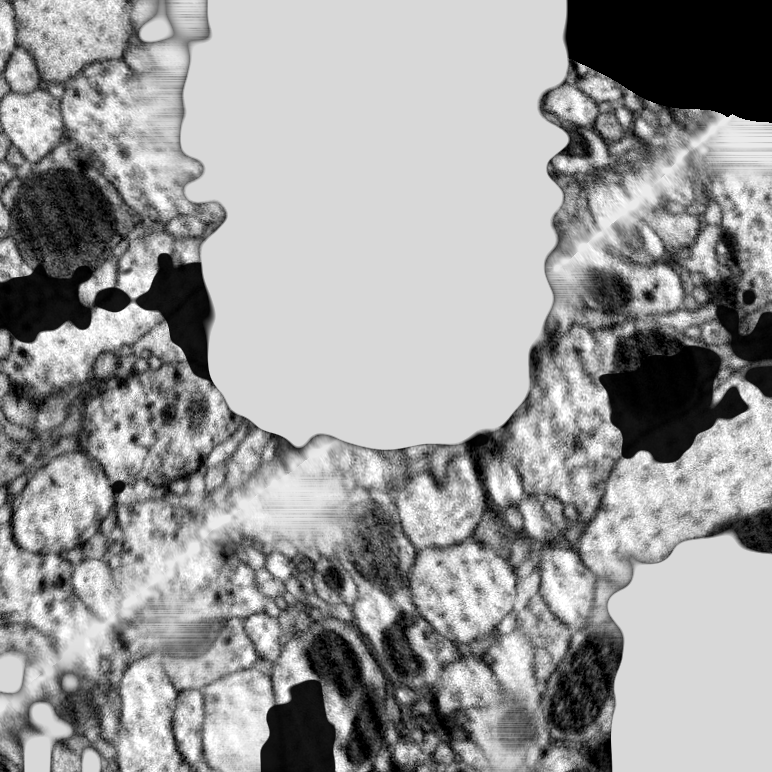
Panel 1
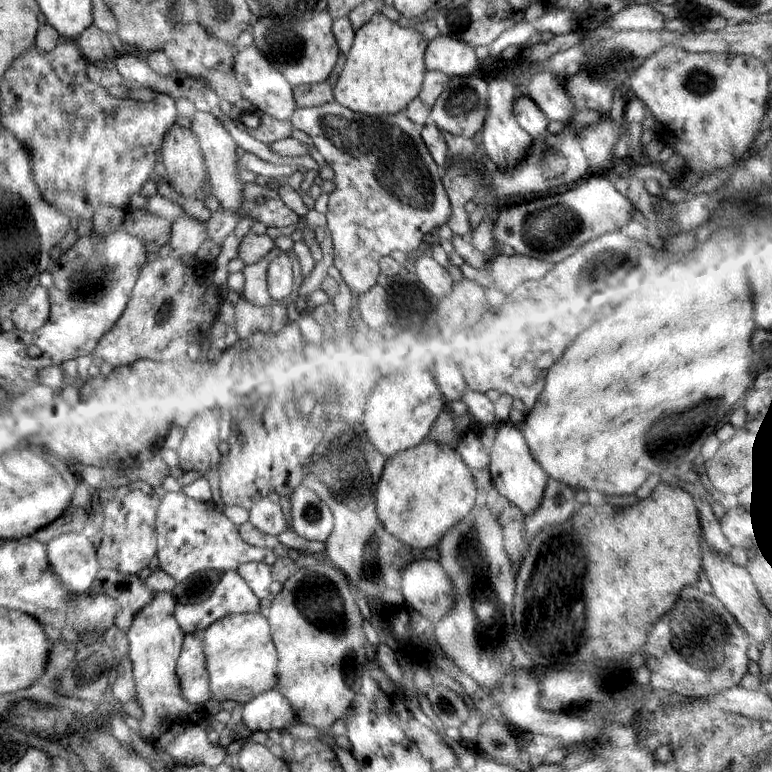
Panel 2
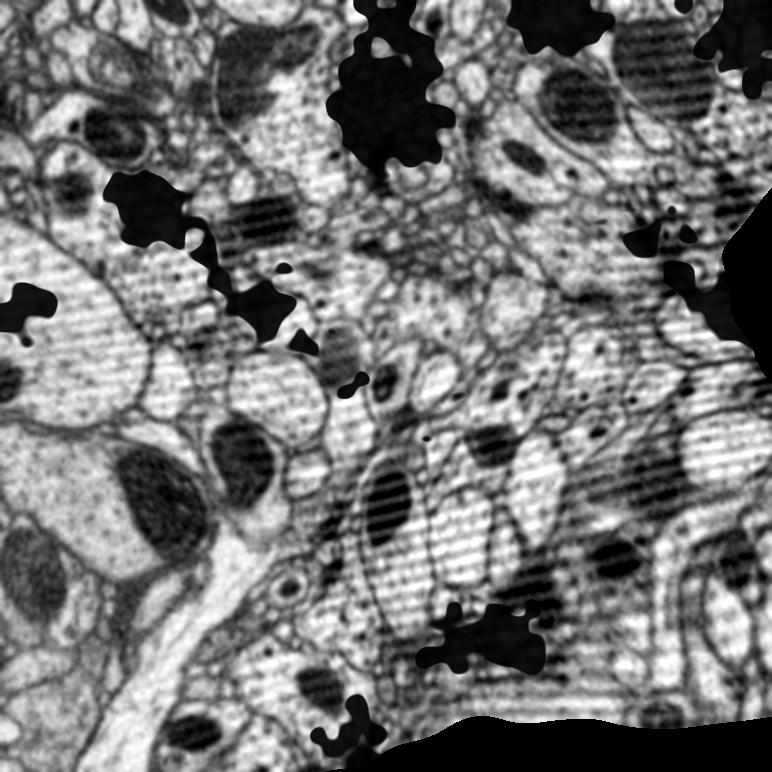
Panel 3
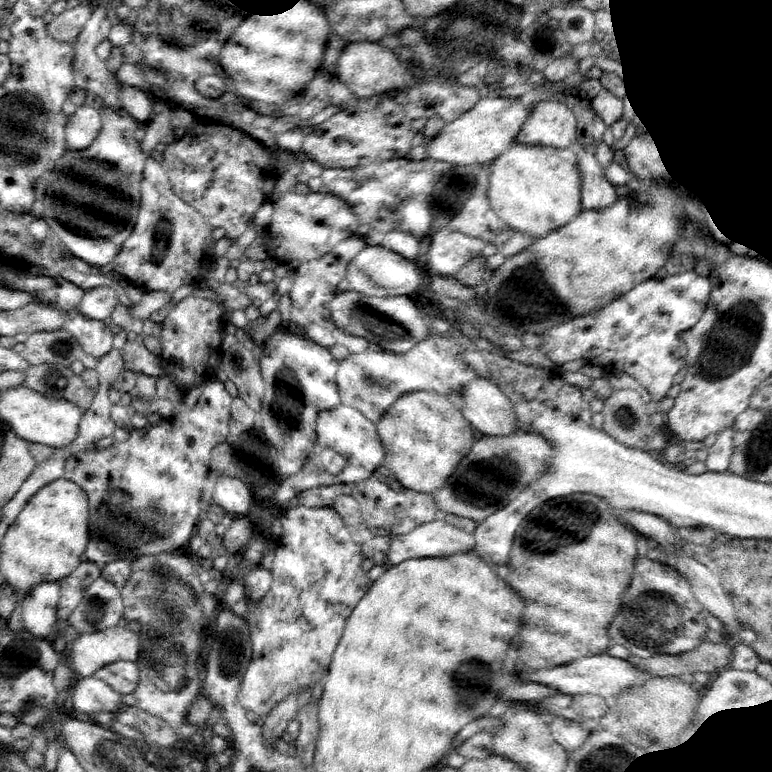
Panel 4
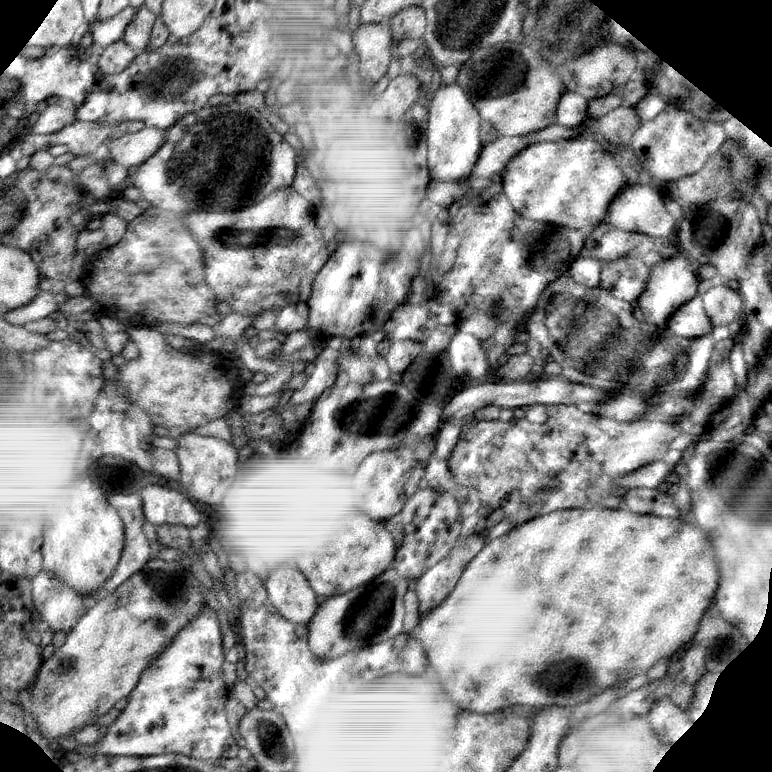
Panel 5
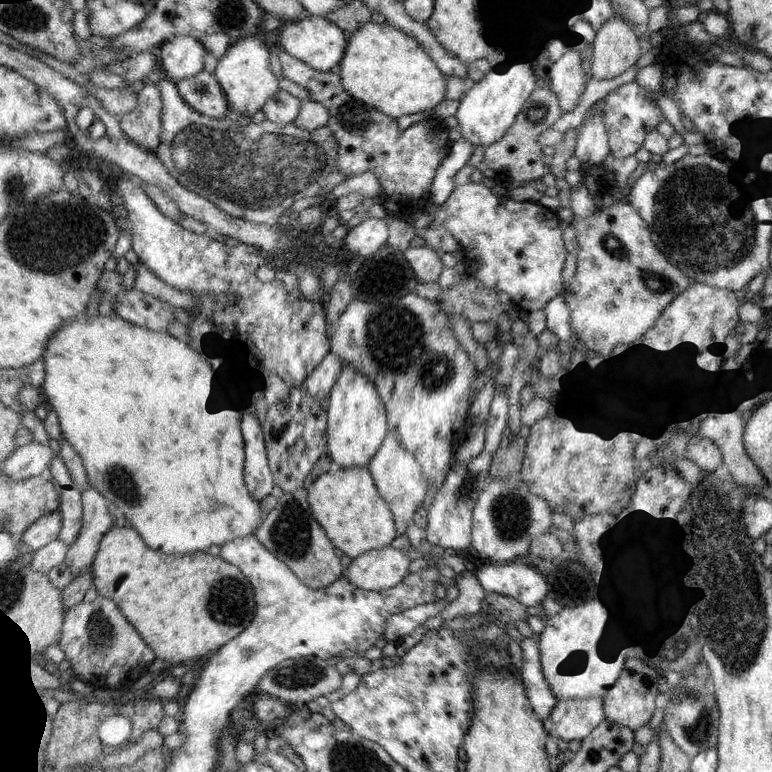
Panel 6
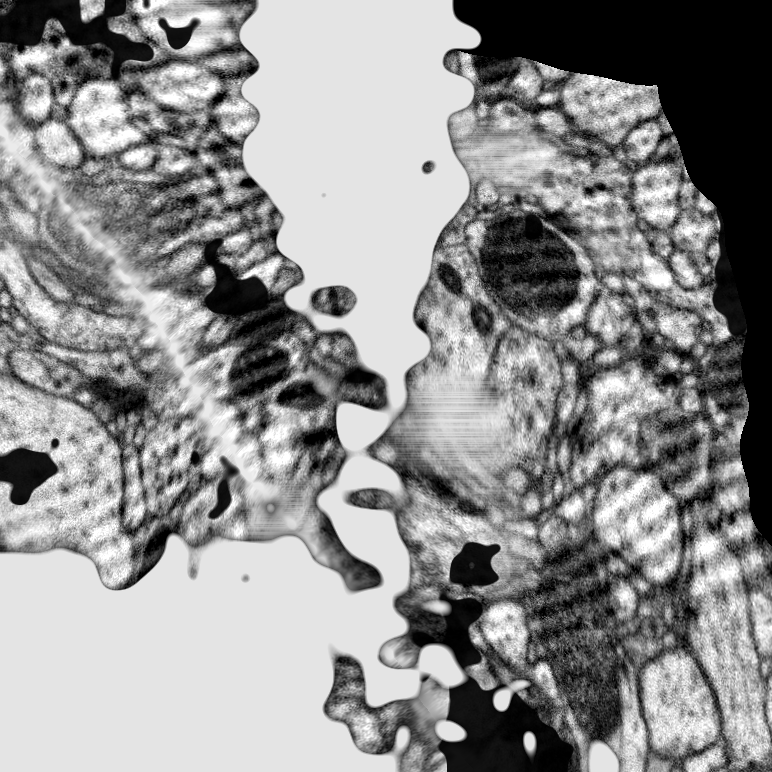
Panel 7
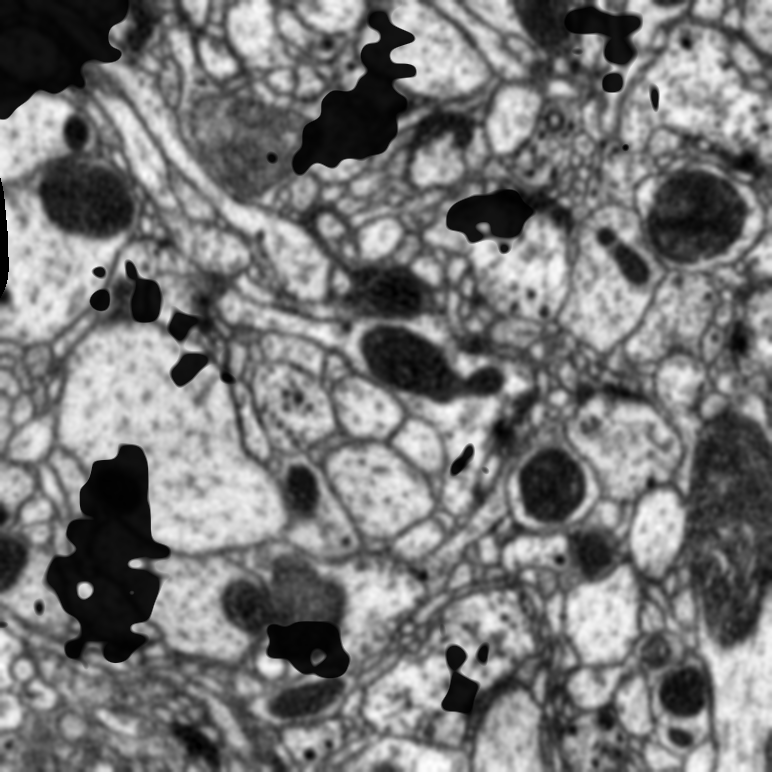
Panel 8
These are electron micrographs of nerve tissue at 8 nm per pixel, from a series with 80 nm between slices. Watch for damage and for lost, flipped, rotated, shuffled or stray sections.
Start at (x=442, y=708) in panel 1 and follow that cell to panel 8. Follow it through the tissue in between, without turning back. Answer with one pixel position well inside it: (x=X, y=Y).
(x=417, y=544)

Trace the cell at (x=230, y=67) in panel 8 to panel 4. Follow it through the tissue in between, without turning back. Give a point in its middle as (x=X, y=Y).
(x=122, y=674)

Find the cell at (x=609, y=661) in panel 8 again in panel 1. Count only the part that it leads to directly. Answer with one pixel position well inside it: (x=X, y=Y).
(x=240, y=733)

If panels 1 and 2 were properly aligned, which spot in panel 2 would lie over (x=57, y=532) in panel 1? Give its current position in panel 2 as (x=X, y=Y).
(x=27, y=517)

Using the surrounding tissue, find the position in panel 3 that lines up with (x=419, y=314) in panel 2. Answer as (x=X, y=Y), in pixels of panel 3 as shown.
(x=258, y=229)

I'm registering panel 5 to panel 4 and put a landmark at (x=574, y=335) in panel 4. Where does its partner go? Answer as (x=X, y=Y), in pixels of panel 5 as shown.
(x=202, y=647)

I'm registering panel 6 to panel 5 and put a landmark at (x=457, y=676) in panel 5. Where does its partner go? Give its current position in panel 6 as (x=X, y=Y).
(x=186, y=527)

